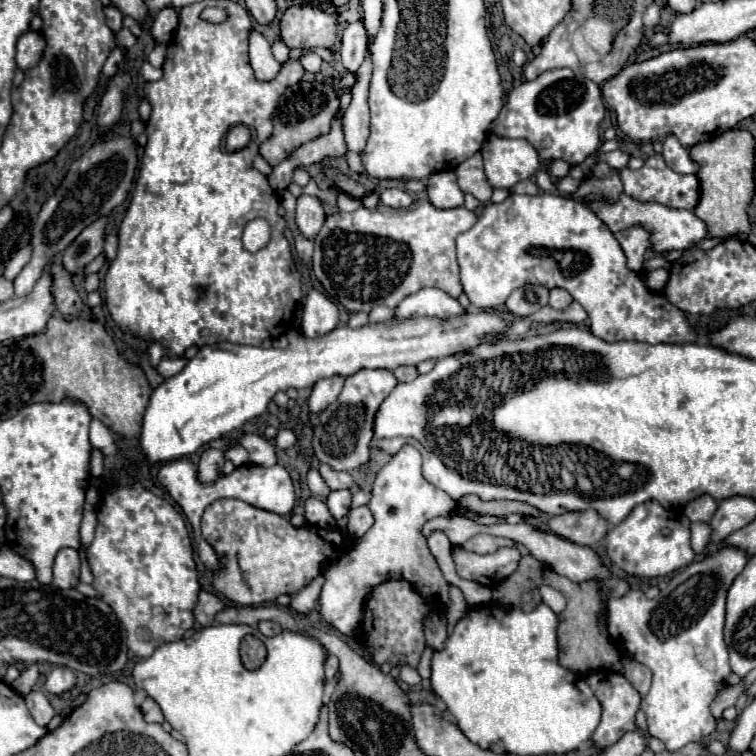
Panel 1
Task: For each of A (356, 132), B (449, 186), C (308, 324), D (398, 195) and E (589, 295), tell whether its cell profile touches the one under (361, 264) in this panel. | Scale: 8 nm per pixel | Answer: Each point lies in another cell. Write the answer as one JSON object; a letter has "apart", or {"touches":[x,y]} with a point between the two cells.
{"A":"apart","B":{"touches":[441,208]},"C":{"touches":[331,299]},"D":{"touches":[397,207]},"E":{"touches":[456,253]}}

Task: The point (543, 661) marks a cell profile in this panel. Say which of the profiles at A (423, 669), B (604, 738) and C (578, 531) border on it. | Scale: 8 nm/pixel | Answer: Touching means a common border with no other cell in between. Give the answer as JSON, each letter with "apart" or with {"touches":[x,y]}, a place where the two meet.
{"A":{"touches":[431,665]},"B":{"touches":[599,704]},"C":"apart"}

